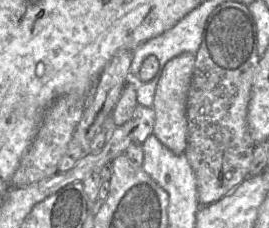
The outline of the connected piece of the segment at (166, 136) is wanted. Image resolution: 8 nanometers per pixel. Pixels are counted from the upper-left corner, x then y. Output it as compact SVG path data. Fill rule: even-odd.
M186 52L167 62L158 81L152 106L155 111L154 135L167 149L178 155L185 154L187 146L187 95L195 60L194 54Z

